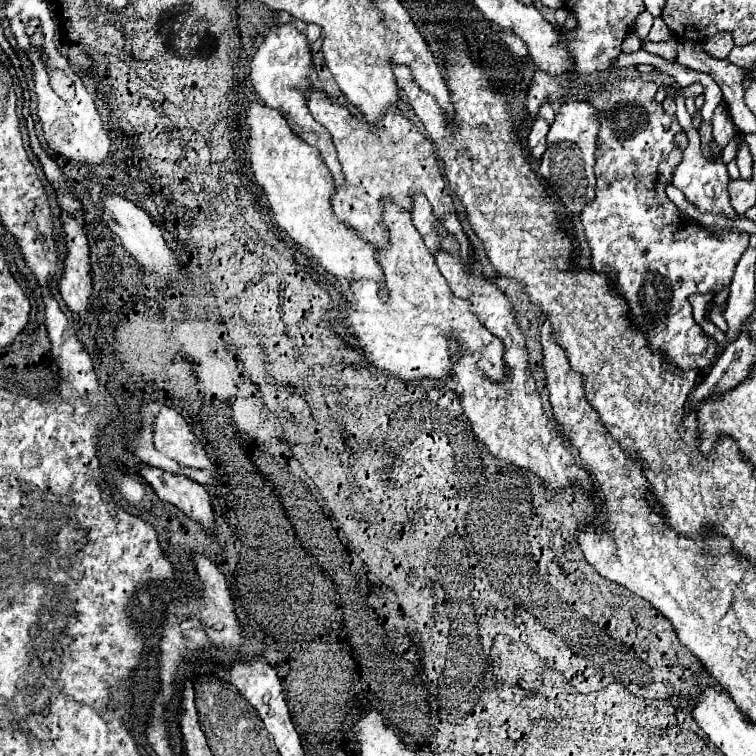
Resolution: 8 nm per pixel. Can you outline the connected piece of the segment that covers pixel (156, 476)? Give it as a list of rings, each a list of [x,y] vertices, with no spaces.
[[[139,464],[137,472],[143,480],[147,480],[147,484],[161,500],[177,506],[205,528],[213,528],[213,506],[205,486],[193,482],[187,476],[175,476],[171,472],[163,472],[161,468],[151,468],[147,464]]]

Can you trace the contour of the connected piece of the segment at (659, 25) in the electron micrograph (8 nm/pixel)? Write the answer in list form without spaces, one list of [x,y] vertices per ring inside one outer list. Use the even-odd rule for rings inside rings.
[[[657,16],[655,22],[653,22],[653,28],[647,34],[647,38],[641,40],[641,48],[645,46],[645,42],[663,42],[663,40],[669,40],[669,38],[673,38],[673,34],[669,32],[669,28],[665,28],[663,20]]]

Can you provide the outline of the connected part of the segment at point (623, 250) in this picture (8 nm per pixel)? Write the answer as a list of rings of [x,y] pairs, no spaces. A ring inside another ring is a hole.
[[[641,78],[595,80],[585,84],[587,102],[591,102],[591,106],[599,112],[601,128],[595,150],[595,200],[583,208],[581,220],[591,248],[591,266],[597,272],[605,272],[615,282],[615,290],[629,304],[631,322],[641,332],[647,332],[651,348],[663,348],[669,360],[673,360],[679,368],[689,370],[693,366],[711,366],[719,354],[719,344],[693,320],[687,298],[697,292],[717,294],[723,286],[731,284],[735,264],[749,244],[749,234],[735,230],[717,232],[715,228],[691,224],[683,212],[669,202],[665,188],[671,184],[671,176],[683,160],[683,148],[675,144],[675,132],[681,132],[683,128],[675,116],[665,114],[661,104],[655,102],[657,88],[659,86],[655,82],[645,82]]]

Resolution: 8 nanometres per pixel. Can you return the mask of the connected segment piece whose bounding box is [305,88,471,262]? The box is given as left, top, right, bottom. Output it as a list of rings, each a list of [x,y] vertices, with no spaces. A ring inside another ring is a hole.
[[[309,88],[305,90],[305,96],[307,108],[313,114],[313,118],[329,130],[337,150],[337,158],[343,168],[345,184],[337,186],[335,196],[331,196],[335,216],[341,222],[353,226],[363,240],[381,248],[389,240],[387,230],[381,226],[383,220],[381,206],[385,198],[397,202],[405,210],[411,210],[413,192],[421,192],[431,202],[439,222],[443,222],[445,228],[459,240],[463,262],[469,262],[471,260],[469,240],[461,228],[461,222],[457,220],[457,214],[443,212],[443,204],[451,196],[441,178],[433,144],[399,110],[387,110],[377,124],[369,124],[365,120],[355,118],[347,108],[335,104],[323,90]]]

